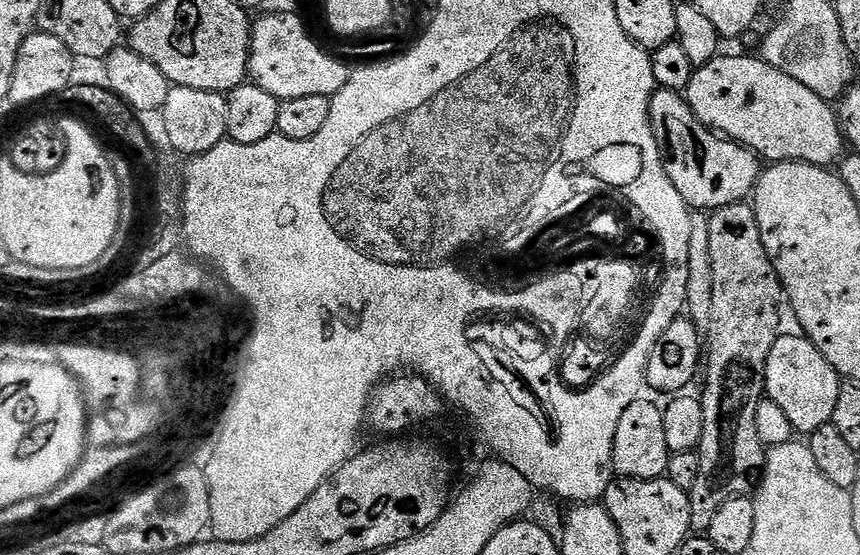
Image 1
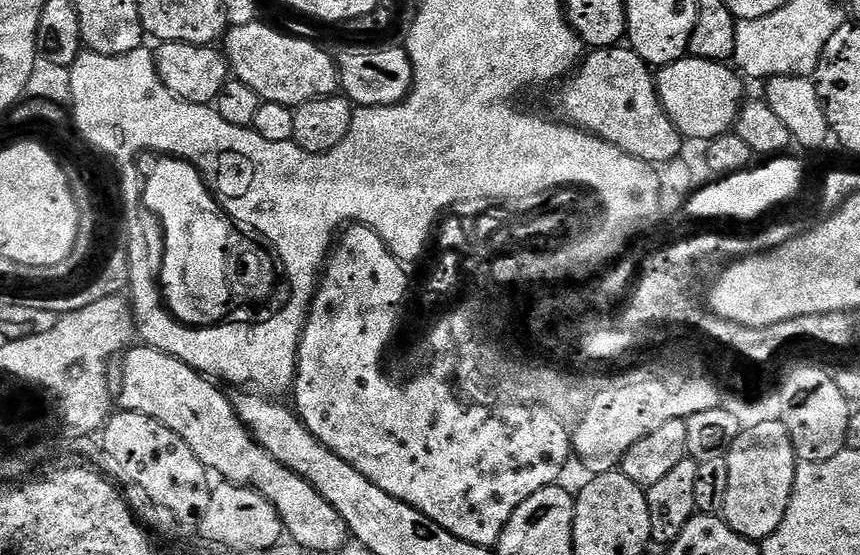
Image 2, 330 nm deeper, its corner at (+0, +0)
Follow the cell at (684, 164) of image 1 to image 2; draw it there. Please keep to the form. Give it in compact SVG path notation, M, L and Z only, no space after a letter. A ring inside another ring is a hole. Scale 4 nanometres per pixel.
M617 46L589 51L580 61L575 73L567 77L564 86L560 108L564 111L563 119L572 127L582 128L591 136L599 136L600 139L618 146L626 154L653 166L665 166L681 155L682 137L662 106L653 69L631 47Z

